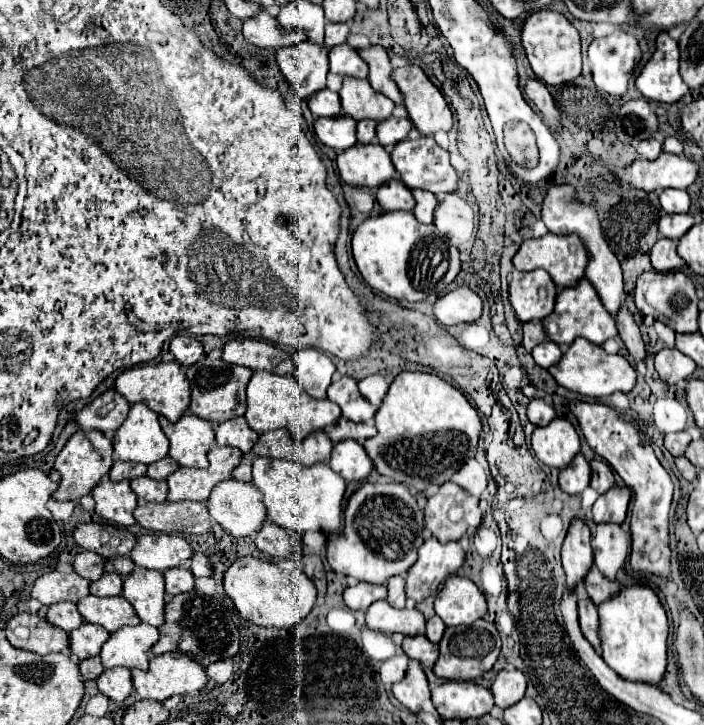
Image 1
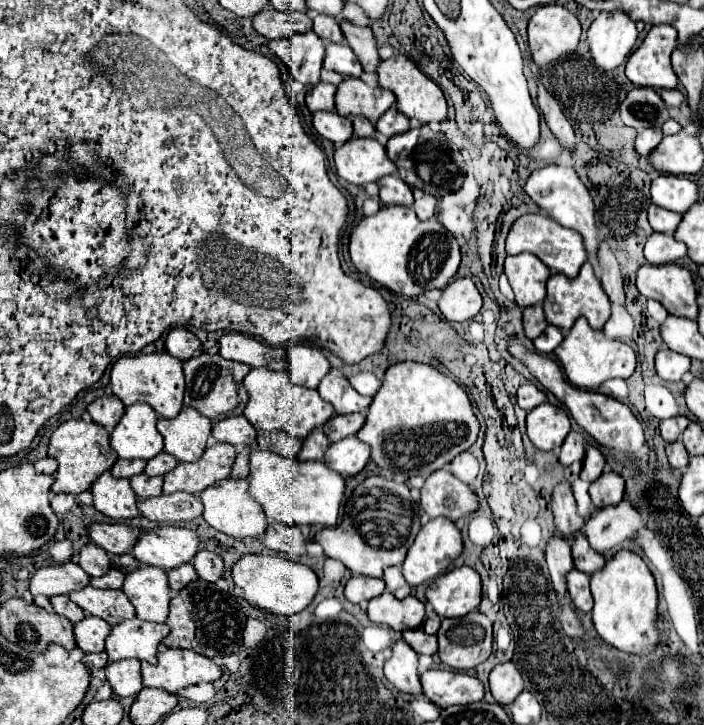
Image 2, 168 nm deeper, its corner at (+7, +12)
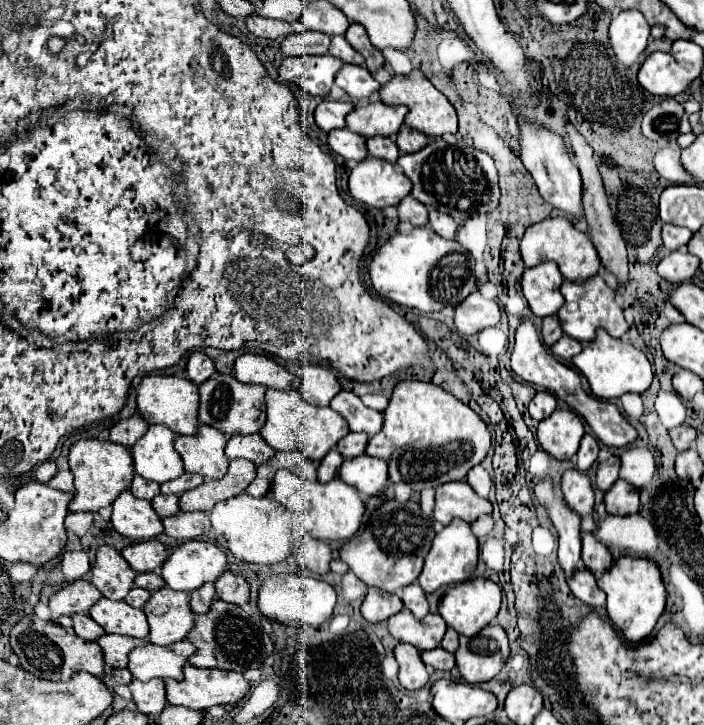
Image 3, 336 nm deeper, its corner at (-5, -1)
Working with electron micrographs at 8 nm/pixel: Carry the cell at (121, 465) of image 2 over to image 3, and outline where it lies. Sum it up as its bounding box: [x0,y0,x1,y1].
[130,475,160,501]

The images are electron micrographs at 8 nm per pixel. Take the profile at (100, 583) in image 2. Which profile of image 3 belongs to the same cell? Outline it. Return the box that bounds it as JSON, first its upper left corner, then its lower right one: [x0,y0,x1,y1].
[124,587,150,607]

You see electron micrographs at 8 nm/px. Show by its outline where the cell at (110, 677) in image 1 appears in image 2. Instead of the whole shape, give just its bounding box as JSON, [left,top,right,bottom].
[104,660,144,696]

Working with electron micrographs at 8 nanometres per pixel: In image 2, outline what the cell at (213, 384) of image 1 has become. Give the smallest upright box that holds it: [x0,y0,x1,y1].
[184,352,250,420]

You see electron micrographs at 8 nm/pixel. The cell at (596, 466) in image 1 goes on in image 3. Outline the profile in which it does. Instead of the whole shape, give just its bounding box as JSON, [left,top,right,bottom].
[596,457,620,491]

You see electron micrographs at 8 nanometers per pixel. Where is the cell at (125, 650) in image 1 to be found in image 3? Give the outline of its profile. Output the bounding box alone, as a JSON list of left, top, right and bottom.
[128,639,196,681]

